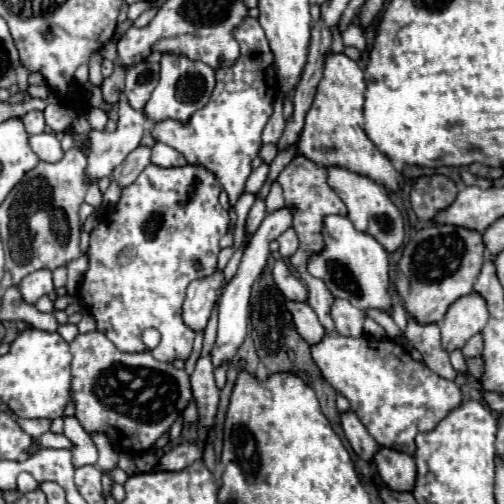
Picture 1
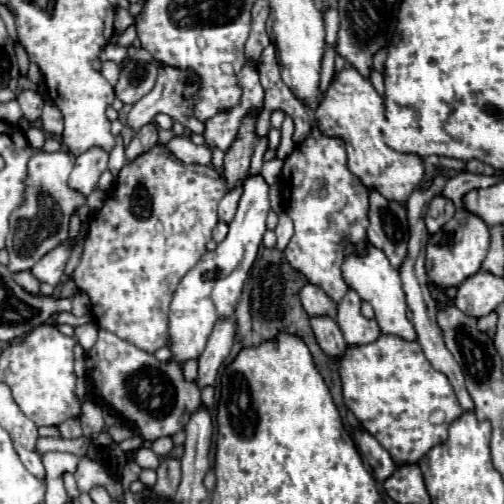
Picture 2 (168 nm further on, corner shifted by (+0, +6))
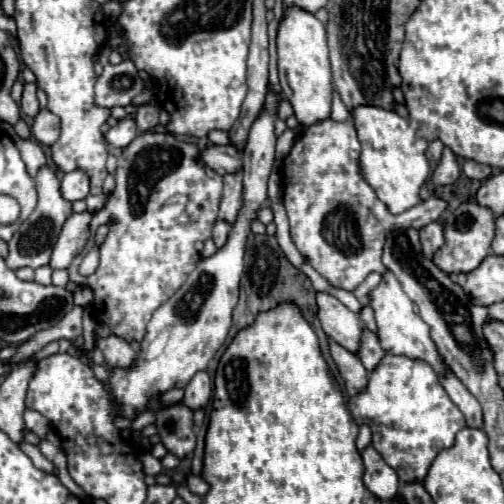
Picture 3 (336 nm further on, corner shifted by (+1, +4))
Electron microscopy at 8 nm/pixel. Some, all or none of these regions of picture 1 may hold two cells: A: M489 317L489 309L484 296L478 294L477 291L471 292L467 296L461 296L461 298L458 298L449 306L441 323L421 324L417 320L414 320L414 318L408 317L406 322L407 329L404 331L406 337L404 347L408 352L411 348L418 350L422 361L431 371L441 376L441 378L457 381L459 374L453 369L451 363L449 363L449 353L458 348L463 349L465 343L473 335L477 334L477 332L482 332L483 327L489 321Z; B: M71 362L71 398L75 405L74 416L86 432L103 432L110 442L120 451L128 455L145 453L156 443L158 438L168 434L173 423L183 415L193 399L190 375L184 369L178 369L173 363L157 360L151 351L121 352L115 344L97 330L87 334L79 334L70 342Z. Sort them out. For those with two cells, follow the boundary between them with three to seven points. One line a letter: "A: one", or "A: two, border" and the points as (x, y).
A: two, border (440, 323), (440, 342), (442, 347), (450, 352)
B: one

